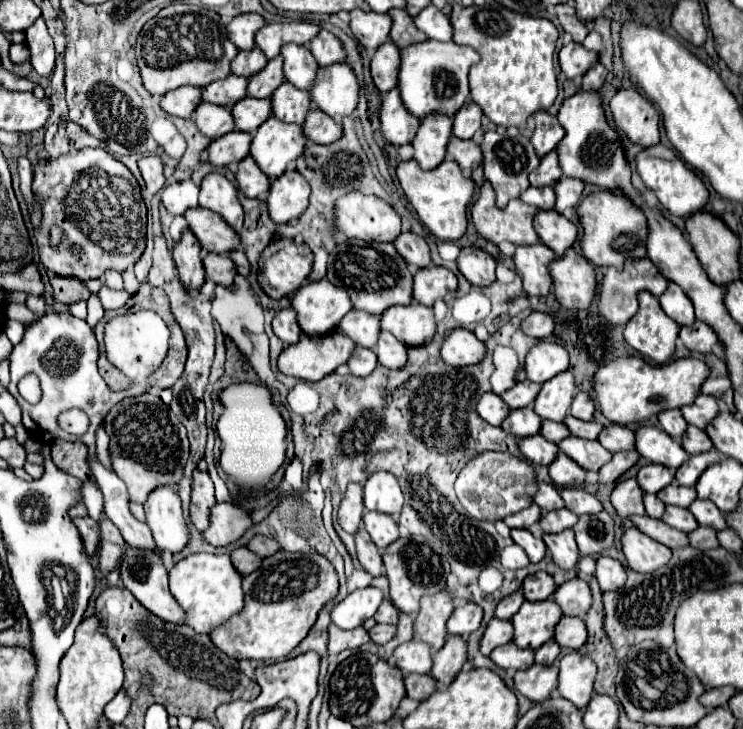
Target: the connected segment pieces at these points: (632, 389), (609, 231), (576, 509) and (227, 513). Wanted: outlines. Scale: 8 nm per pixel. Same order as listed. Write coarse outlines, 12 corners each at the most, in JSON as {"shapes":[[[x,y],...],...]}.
{"shapes":[[[636,356],[594,374],[602,414],[636,424],[692,404],[710,368]],[[624,194],[580,202],[582,252],[620,270],[648,256],[646,216]],[[564,488],[566,508],[596,514],[602,504],[582,488]],[[230,502],[210,514],[206,542],[228,546],[252,526],[250,514]]]}

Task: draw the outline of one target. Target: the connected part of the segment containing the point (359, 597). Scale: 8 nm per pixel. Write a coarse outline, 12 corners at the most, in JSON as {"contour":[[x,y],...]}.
{"contour":[[368,586],[334,606],[332,622],[358,628],[376,614],[384,592]]}

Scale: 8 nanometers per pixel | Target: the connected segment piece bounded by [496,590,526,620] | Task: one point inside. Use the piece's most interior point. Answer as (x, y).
(511, 604)

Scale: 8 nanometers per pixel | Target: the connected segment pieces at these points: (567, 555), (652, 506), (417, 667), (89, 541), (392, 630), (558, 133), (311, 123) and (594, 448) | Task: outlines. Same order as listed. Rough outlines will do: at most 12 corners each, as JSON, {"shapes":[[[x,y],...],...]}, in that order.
{"shapes":[[[572,530],[544,534],[552,560],[572,570],[578,548]],[[646,494],[644,504],[650,518],[662,518],[666,506],[656,494]],[[410,640],[394,650],[396,666],[408,674],[432,670],[432,648]],[[74,518],[88,556],[94,556],[100,542],[100,522]],[[376,624],[370,630],[372,642],[378,646],[392,640],[396,626]],[[534,114],[536,156],[552,152],[564,138],[556,116]],[[310,110],[304,134],[316,144],[332,144],[342,124],[320,110]],[[568,436],[558,444],[584,470],[598,472],[612,454],[598,440]]]}

